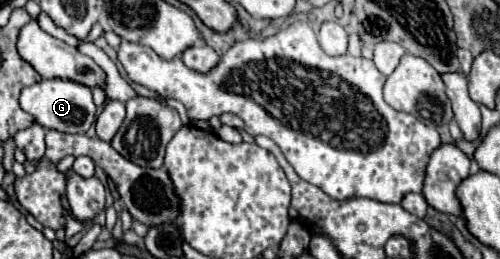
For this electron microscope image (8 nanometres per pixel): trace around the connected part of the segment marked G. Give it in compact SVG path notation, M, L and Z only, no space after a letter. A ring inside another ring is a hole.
M60 78L54 80L42 80L36 86L28 86L20 94L20 106L28 114L34 116L38 124L42 124L48 130L58 130L58 132L86 132L96 118L96 106L92 102L92 90L86 86L80 86L76 82L64 82Z

